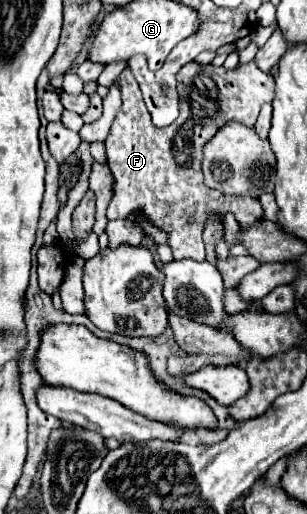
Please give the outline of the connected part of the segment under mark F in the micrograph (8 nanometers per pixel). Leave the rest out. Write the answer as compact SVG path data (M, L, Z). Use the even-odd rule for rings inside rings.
M188 62L186 66L182 66L182 70L178 72L178 84L180 84L180 116L166 128L158 128L152 124L150 112L146 110L146 104L142 100L142 92L138 82L134 80L134 76L130 74L130 70L126 68L120 76L120 86L122 86L122 108L116 114L110 134L106 138L106 152L108 152L108 166L110 172L114 176L114 188L112 188L112 200L108 204L106 216L108 220L116 220L116 218L126 218L130 212L134 210L142 210L152 224L160 226L162 230L166 230L170 234L170 248L174 258L182 260L182 258L192 258L192 260L204 260L204 242L202 242L202 232L206 226L206 220L210 216L216 216L218 220L222 220L228 212L232 212L238 220L238 224L242 228L252 226L254 222L258 222L264 216L264 208L260 204L258 198L224 198L222 194L210 190L204 184L204 176L202 176L202 154L204 154L204 146L206 142L230 120L238 120L240 124L244 124L246 128L252 128L256 122L256 116L260 112L260 106L266 102L272 102L274 98L274 78L268 72L262 72L256 62L250 64L240 64L236 70L226 70L224 66L216 68L216 66L202 66L198 62Z

